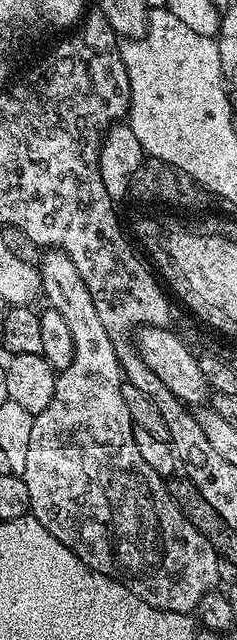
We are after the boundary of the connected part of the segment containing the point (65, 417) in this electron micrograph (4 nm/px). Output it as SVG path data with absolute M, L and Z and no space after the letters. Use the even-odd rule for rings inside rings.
M49 249L41 254L39 272L44 300L49 300L48 308L59 311L71 330L73 358L66 369L57 373L51 403L34 416L23 476L30 496L32 520L38 521L57 544L70 549L88 569L115 579L139 601L170 615L192 614L199 599L214 592L221 581L215 547L179 511L169 494L166 478L151 471L143 455L139 455L131 411L123 403L121 364L115 355L113 340L107 335L107 327L103 327L99 311L95 311L91 291L87 291L83 277L75 271L75 263L71 263L62 249Z

